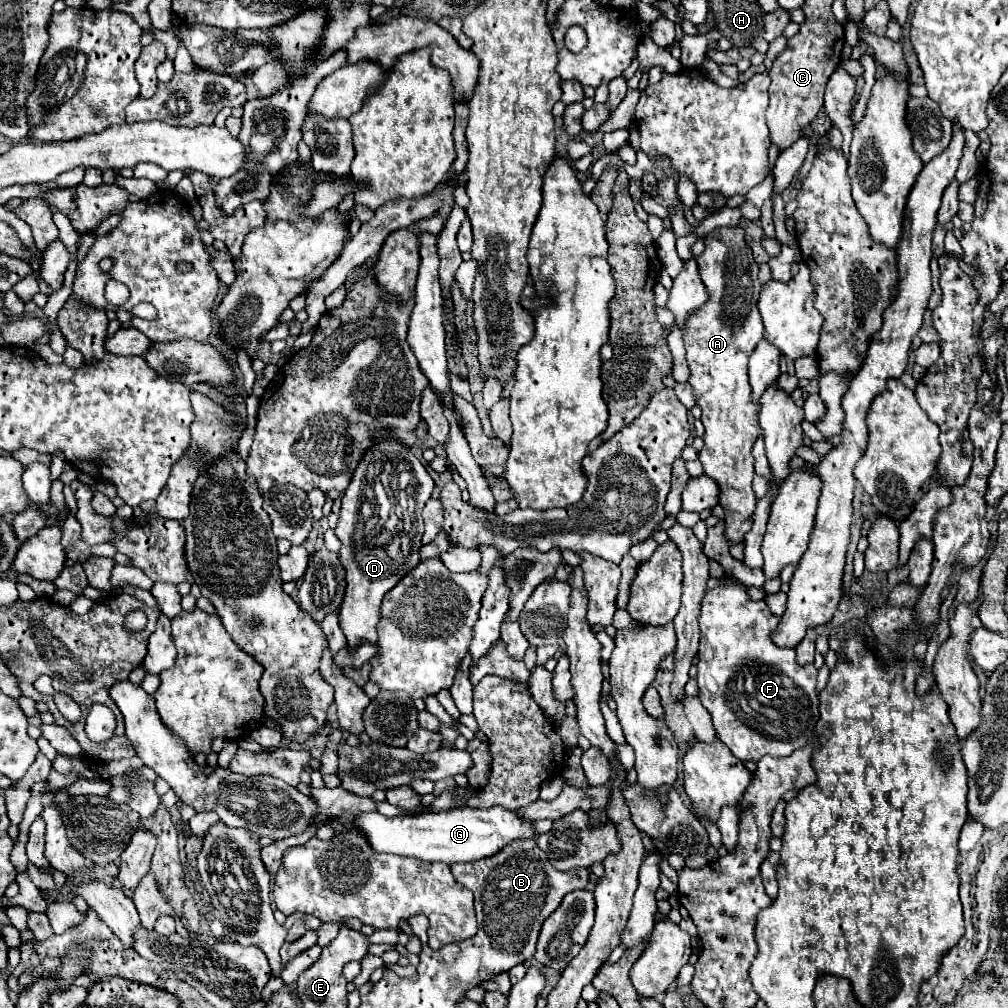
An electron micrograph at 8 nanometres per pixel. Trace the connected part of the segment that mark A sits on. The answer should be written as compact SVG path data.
M722 227L708 235L712 235L712 239L708 239L706 251L697 256L696 261L709 299L704 307L698 307L688 315L682 339L690 367L688 383L694 389L694 399L702 409L702 423L706 427L702 437L704 447L698 453L698 459L704 473L720 487L724 535L730 545L736 545L742 543L744 535L752 529L752 513L758 501L752 491L752 445L760 435L760 425L758 405L752 399L752 387L748 381L748 359L764 335L758 311L762 285L758 283L758 263L754 261L740 227Z

